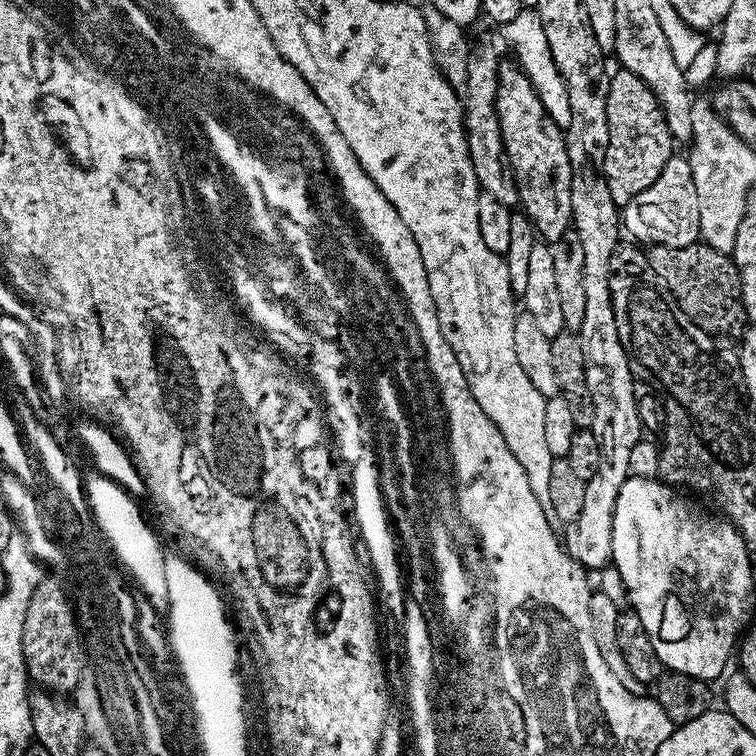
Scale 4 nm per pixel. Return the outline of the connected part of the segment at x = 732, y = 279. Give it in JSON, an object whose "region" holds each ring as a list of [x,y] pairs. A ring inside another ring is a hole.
{"region":[[[697,242],[677,248],[654,244],[647,249],[647,254],[650,266],[654,266],[654,274],[658,274],[682,311],[704,331],[718,334],[718,326],[739,326],[743,329],[748,324],[740,285],[740,269],[729,253],[719,252],[709,244]]]}

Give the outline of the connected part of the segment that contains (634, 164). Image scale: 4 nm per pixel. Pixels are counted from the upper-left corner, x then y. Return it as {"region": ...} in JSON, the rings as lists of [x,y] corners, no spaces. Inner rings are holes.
{"region":[[[620,68],[611,75],[606,116],[608,134],[603,176],[607,179],[610,196],[616,206],[623,208],[642,190],[654,184],[662,167],[675,153],[676,141],[666,125],[665,114],[657,96],[632,71]]]}

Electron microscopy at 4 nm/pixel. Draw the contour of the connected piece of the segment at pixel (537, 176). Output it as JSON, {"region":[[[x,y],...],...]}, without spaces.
{"region":[[[504,62],[500,65],[496,90],[496,114],[502,134],[504,152],[508,155],[508,164],[516,178],[520,190],[520,204],[527,213],[529,222],[535,228],[535,235],[541,241],[561,240],[572,228],[572,207],[570,206],[570,158],[568,141],[565,133],[556,125],[554,118],[546,114],[542,98],[534,90],[530,78],[515,62]]]}

